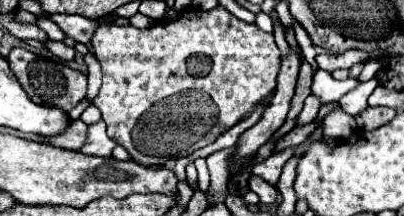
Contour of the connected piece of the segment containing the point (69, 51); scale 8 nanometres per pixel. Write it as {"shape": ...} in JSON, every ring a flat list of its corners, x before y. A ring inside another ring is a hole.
{"shape":[[47,41,45,45,47,45,47,49,49,49,53,55,57,55,57,57,63,59,63,61,73,61,73,57,75,57,75,49,73,49,73,47,67,47,67,45,61,43,61,41]]}

